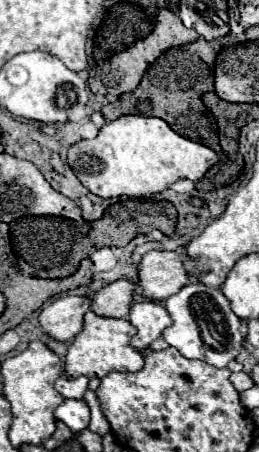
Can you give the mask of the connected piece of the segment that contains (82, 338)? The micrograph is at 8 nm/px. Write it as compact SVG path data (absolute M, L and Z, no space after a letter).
M92 311L84 315L84 329L74 337L72 345L68 347L66 353L66 375L70 379L86 375L88 379L92 377L106 377L112 371L120 373L130 373L130 371L140 371L144 367L144 357L140 351L130 347L130 337L136 333L132 323L128 319L108 319L108 317L98 317Z

